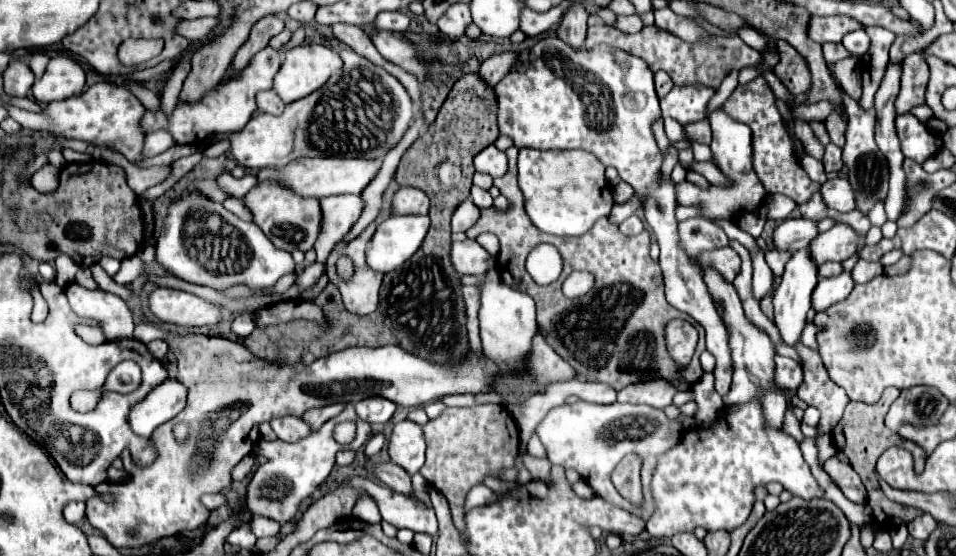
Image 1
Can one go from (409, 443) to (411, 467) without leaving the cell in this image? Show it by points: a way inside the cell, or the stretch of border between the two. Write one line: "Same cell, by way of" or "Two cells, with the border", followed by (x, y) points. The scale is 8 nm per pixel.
Same cell, by way of (409, 466)

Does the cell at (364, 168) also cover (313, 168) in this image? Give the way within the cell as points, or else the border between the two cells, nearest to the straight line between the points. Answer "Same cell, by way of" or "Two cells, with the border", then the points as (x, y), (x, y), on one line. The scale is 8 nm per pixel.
Same cell, by way of (338, 170)

